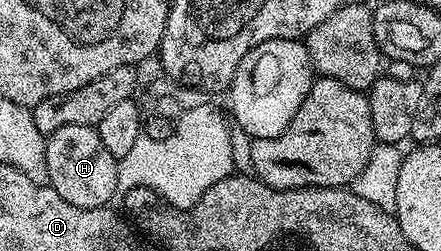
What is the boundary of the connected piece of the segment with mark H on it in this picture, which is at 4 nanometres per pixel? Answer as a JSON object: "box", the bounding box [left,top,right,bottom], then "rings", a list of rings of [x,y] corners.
{"box":[46,124,119,208],"rings":[[[68,124],[59,131],[52,132],[46,140],[46,159],[48,160],[46,182],[57,194],[64,196],[64,200],[68,200],[68,204],[76,204],[76,208],[106,208],[115,201],[119,159],[114,158],[112,152],[108,152],[108,148],[104,148],[95,127]]]}

